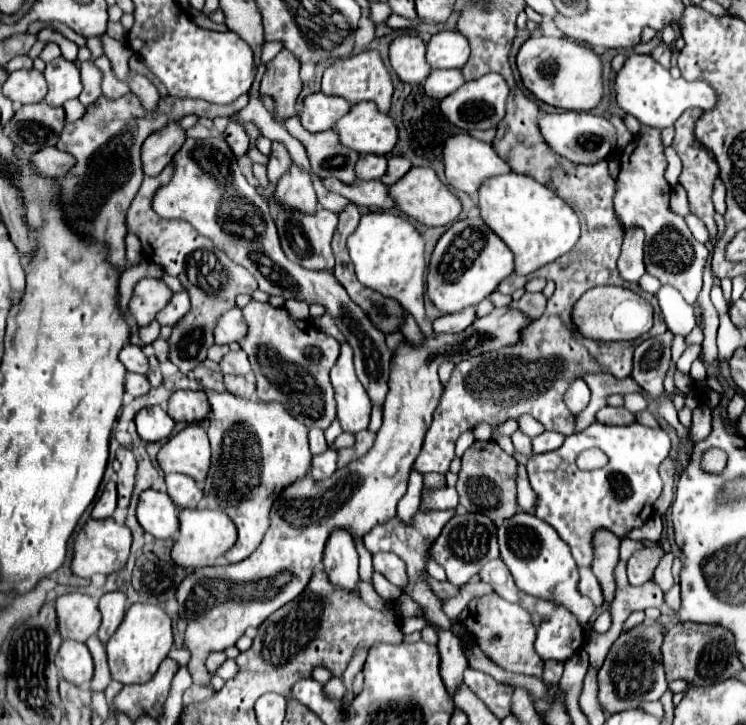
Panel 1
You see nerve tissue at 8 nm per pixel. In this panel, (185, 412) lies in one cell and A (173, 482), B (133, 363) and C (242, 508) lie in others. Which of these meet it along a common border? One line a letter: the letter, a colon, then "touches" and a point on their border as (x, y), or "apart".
A: apart
B: apart
C: touches (208, 402)

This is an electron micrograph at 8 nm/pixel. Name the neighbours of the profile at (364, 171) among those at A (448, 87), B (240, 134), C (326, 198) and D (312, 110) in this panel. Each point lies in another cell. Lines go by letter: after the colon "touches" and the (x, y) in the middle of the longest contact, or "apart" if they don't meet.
A: apart
B: apart
C: apart
D: apart

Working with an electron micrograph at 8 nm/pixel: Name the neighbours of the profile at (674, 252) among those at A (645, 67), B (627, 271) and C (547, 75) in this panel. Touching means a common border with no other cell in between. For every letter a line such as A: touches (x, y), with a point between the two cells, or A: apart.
A: touches (651, 127)
B: touches (642, 244)
C: apart

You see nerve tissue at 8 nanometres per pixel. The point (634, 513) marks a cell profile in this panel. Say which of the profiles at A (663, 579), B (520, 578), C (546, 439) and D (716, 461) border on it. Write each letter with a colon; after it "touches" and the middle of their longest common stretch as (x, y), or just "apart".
A: apart
B: touches (558, 536)
C: touches (553, 450)
D: apart

